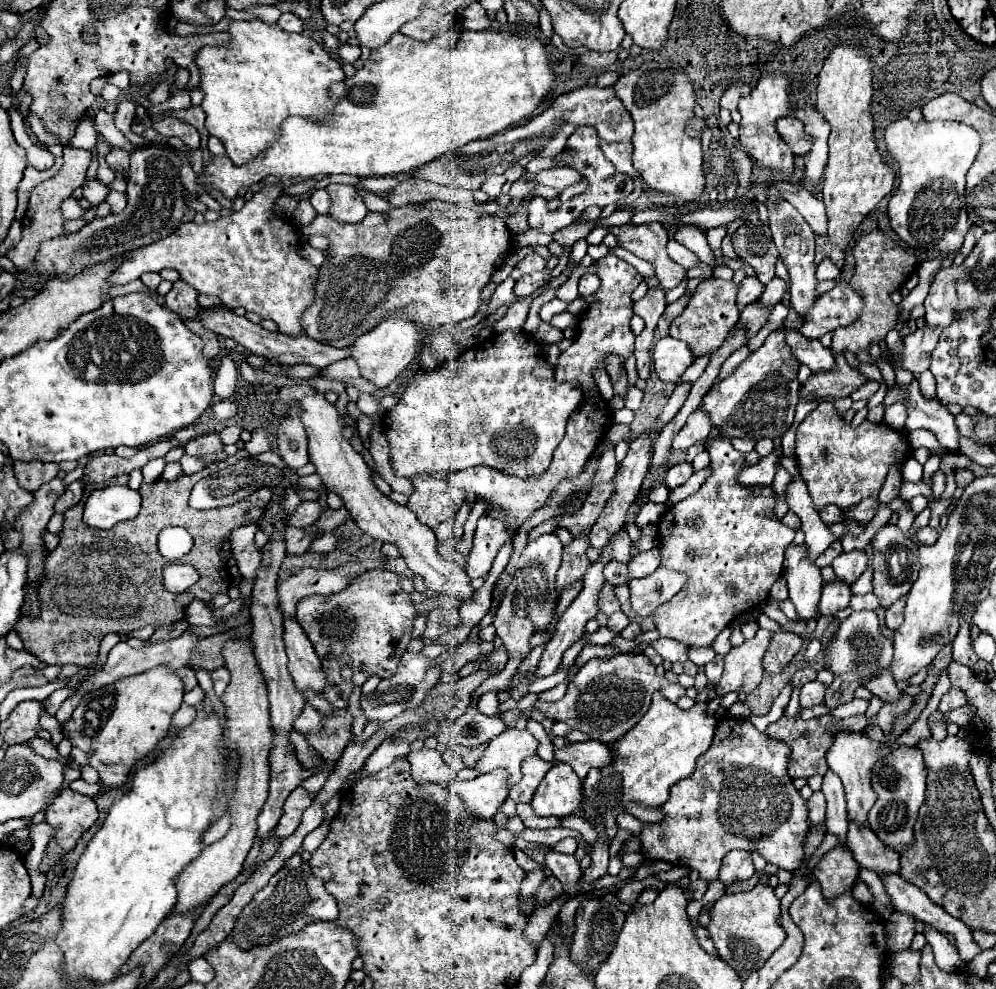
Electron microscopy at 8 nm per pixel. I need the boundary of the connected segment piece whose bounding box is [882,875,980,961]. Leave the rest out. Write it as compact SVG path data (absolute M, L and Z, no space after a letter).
M884 875L882 881L886 885L886 891L888 891L896 911L910 913L916 919L932 925L938 931L946 931L946 933L954 935L958 941L956 947L960 949L958 953L962 959L970 961L980 953L980 947L976 947L976 941L972 939L968 925L962 923L960 919L948 915L942 907L936 907L936 903L932 903L928 899L928 895L924 895L924 891L920 891L916 885L908 883L900 875Z

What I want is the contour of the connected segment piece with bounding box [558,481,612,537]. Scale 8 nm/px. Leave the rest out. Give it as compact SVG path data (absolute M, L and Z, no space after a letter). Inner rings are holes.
M612 481L598 485L588 499L584 501L584 505L574 513L574 515L566 515L558 521L560 527L566 527L574 537L576 535L586 535L590 531L590 527L596 523L596 519L600 517L600 511L604 509L604 503L608 501L608 495L612 493Z

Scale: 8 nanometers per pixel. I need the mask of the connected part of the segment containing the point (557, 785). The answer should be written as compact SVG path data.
M556 763L532 797L532 809L540 817L566 817L582 799L582 781L568 763Z

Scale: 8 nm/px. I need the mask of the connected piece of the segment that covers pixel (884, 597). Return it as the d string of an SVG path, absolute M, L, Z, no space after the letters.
M884 525L872 539L872 545L874 545L874 577L872 577L874 595L878 597L880 607L888 609L900 597L904 597L910 591L912 583L916 581L916 571L920 569L918 547L896 525Z

